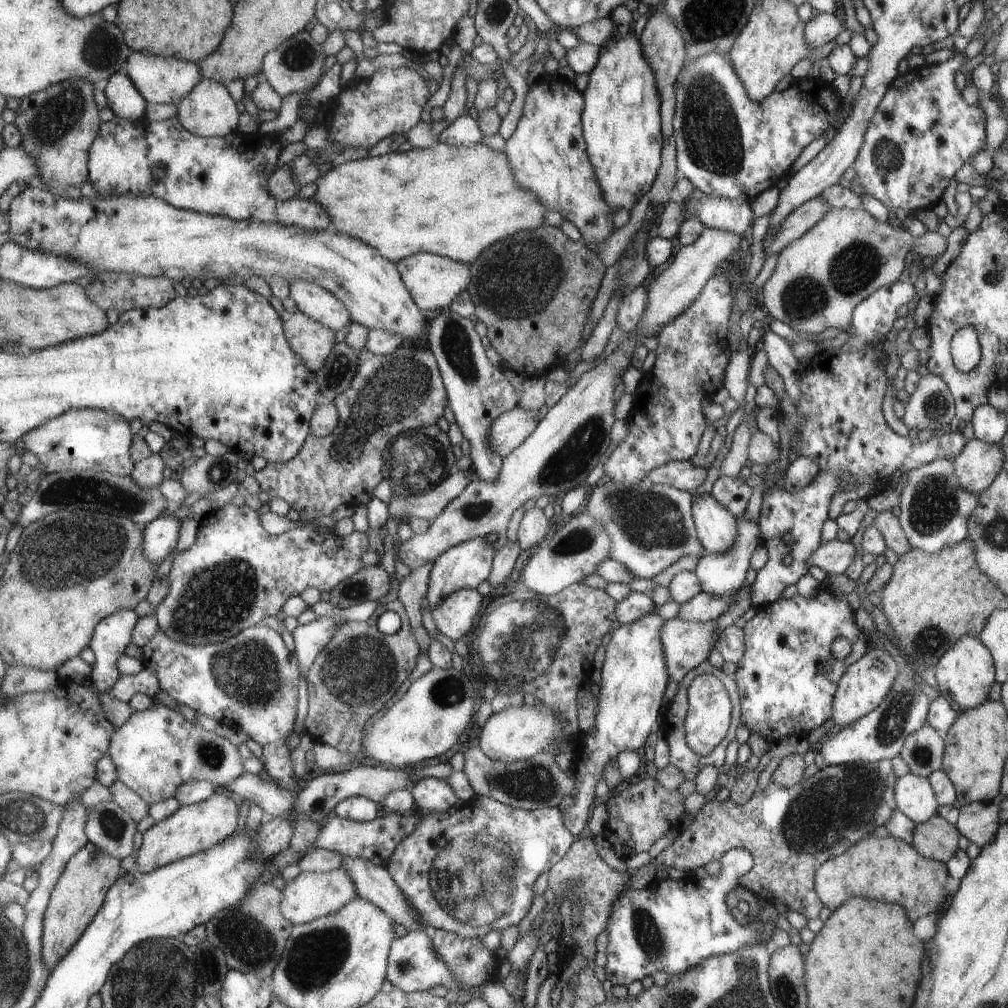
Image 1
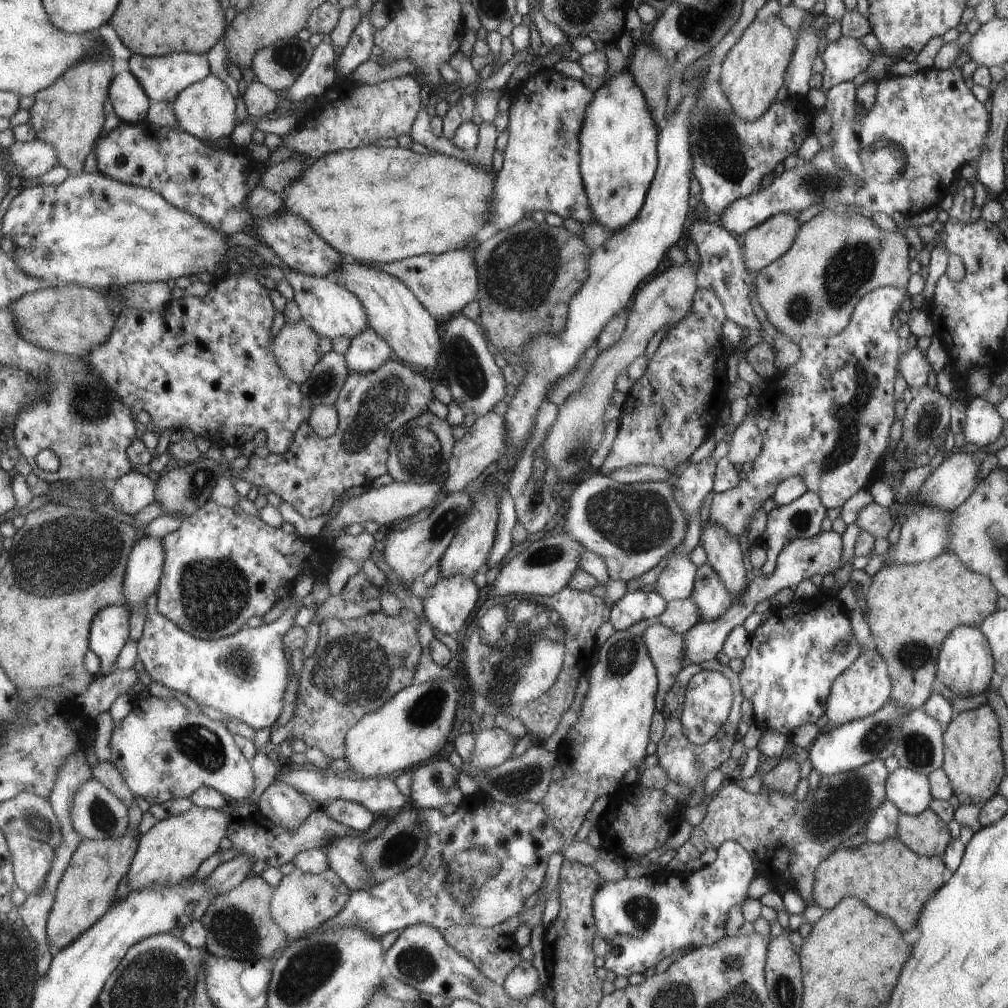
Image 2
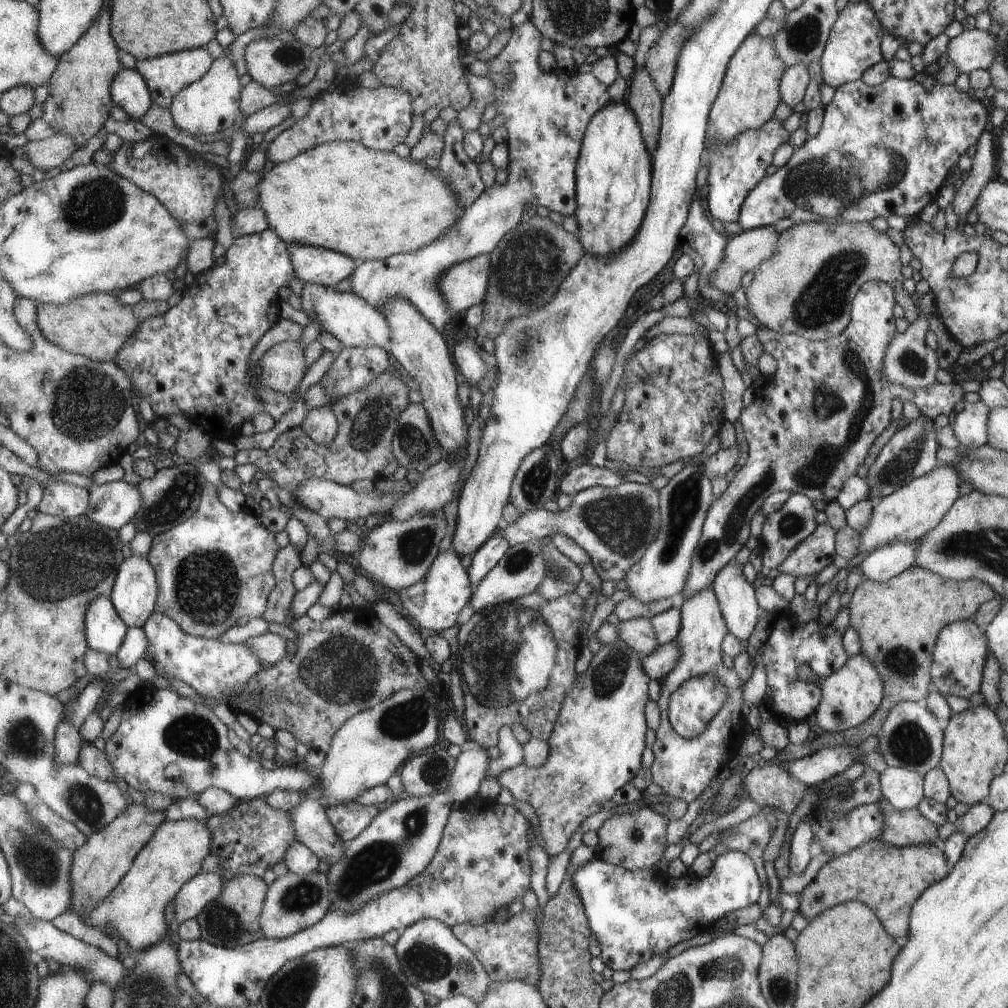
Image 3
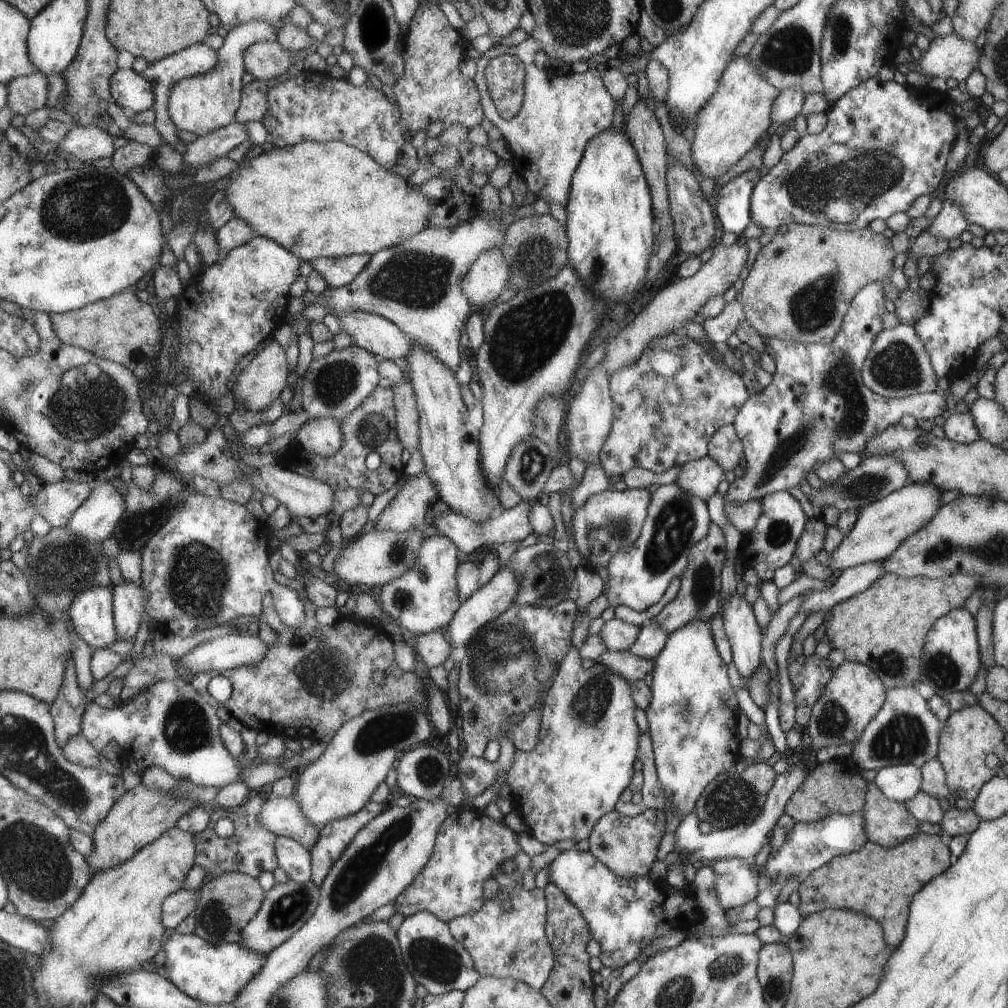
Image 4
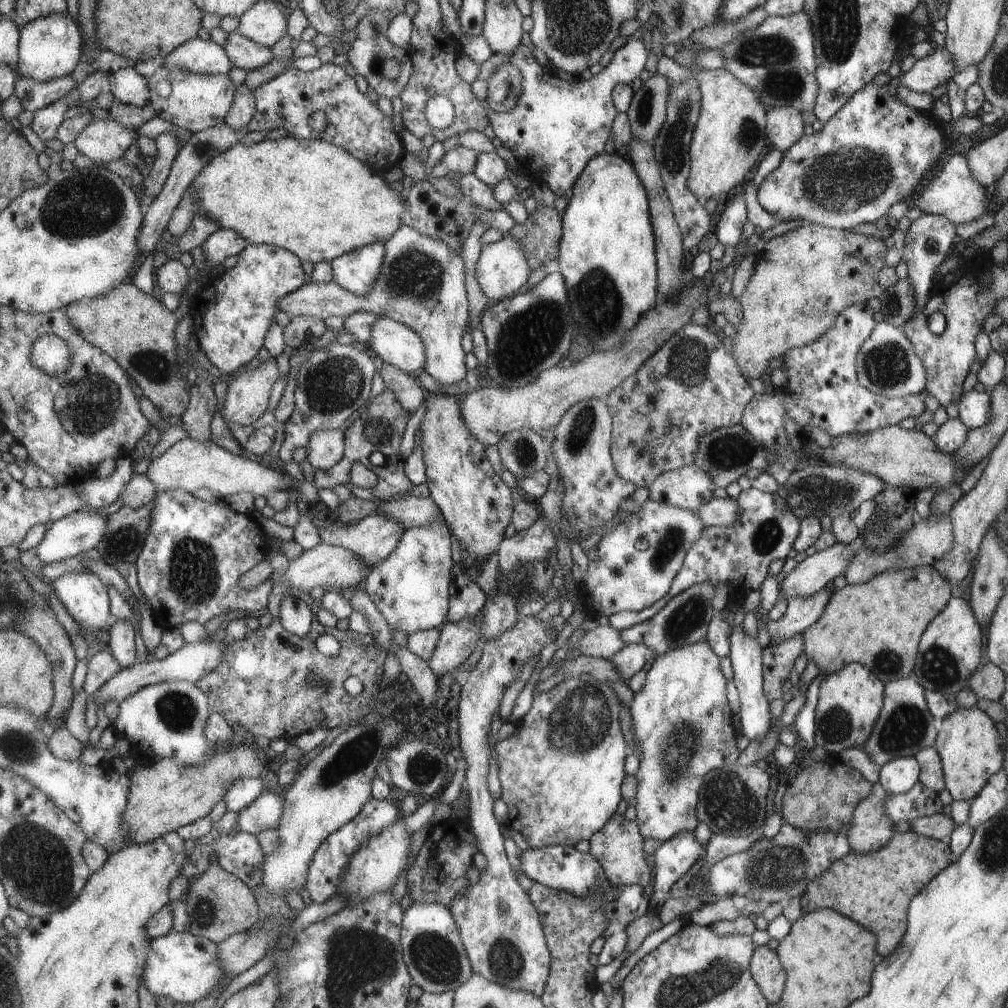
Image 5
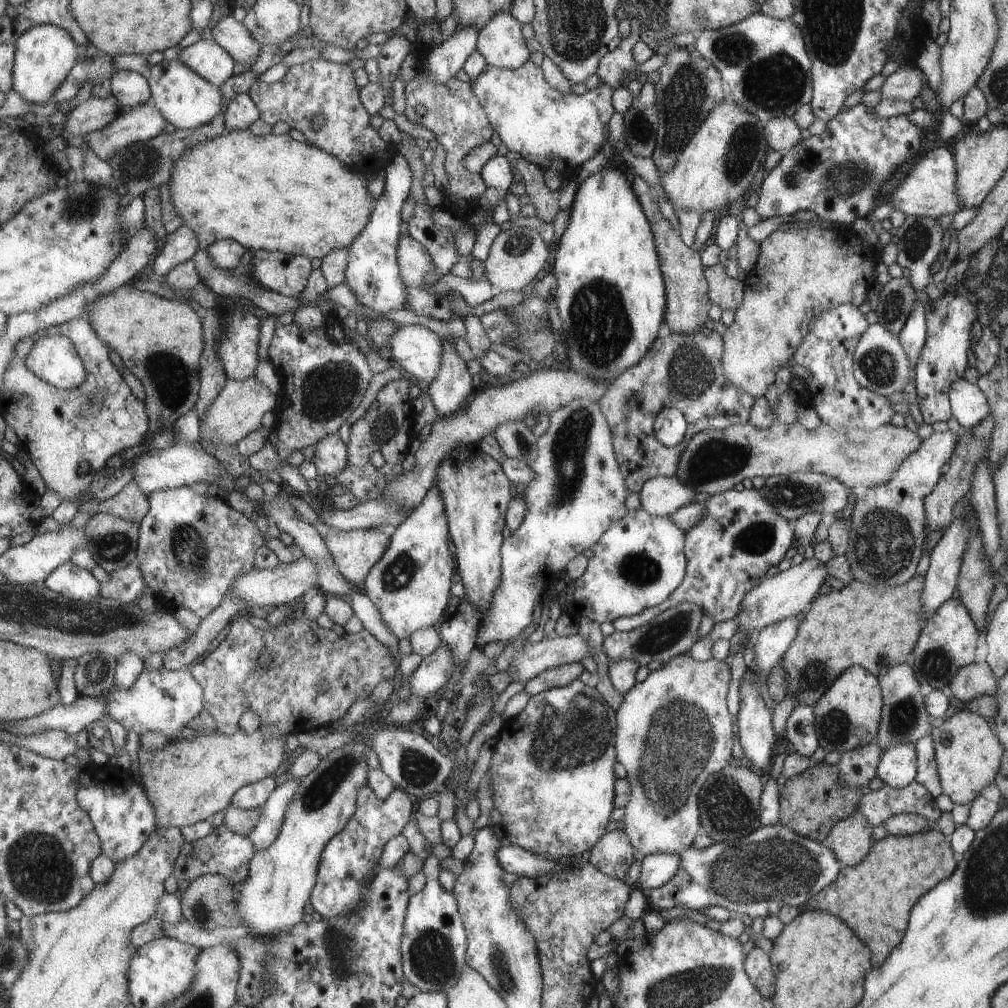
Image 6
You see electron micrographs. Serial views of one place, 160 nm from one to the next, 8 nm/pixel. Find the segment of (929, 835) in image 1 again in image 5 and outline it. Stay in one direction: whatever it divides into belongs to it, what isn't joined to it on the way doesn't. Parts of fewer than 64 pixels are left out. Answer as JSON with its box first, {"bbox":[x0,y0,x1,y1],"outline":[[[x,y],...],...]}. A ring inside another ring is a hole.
{"bbox":[847,781,895,853],"outline":[[[877,781],[852,812],[847,836],[850,851],[872,853],[884,847],[895,831],[894,822],[886,815],[885,796],[887,792]]]}

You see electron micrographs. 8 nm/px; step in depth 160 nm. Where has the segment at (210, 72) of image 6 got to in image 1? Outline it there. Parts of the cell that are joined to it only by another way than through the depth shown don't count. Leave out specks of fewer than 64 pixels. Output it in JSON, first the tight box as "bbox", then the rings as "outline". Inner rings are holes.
{"bbox":[125,51,203,106],"outline":[[[134,51],[125,64],[126,74],[129,75],[148,103],[179,106],[180,102],[196,88],[203,79],[199,63],[181,60],[177,57],[149,56]]]}

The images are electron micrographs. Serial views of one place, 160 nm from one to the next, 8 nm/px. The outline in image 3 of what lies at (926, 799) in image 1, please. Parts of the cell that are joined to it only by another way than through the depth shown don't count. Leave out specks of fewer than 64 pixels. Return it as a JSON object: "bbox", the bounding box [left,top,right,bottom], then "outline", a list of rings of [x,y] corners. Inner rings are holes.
{"bbox":[880,767,925,810],"outline":[[[887,767],[880,775],[883,800],[897,810],[912,809],[925,797],[922,775],[899,767]]]}

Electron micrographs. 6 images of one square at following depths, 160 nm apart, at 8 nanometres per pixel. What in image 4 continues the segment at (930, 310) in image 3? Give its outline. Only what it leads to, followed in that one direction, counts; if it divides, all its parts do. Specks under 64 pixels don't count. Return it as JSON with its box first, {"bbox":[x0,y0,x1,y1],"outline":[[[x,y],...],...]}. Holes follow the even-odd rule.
{"bbox":[860,323,938,399],"outline":[[[903,323],[889,329],[881,329],[877,333],[862,362],[860,377],[869,390],[888,399],[937,391],[935,386],[938,376],[932,369],[928,354],[914,328]]]}

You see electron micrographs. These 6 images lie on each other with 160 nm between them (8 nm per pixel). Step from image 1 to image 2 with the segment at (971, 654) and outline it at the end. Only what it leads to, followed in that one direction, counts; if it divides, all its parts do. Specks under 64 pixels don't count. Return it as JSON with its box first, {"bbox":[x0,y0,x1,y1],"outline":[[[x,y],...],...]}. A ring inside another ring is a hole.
{"bbox":[936,625,995,697],"outline":[[[961,625],[948,634],[939,652],[936,662],[937,680],[946,686],[953,697],[968,697],[979,694],[989,684],[995,666],[991,660],[991,647],[987,646],[988,639],[975,627]]]}

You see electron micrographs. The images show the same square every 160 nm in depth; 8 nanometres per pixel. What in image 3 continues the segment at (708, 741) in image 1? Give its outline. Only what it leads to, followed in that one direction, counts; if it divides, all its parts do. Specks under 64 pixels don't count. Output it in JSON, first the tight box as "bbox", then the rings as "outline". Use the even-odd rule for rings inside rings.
{"bbox":[668,675,726,738],"outline":[[[713,675],[682,682],[668,702],[668,721],[683,738],[699,736],[726,699],[726,686]]]}

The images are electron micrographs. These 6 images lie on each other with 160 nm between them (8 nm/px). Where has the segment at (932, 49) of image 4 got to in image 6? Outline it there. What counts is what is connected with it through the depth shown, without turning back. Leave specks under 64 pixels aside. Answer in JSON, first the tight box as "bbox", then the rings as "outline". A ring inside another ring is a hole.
{"bbox":[878,67,926,101],"outline":[[[899,67],[885,77],[878,90],[881,92],[881,99],[912,101],[925,84],[926,76],[919,67]]]}

